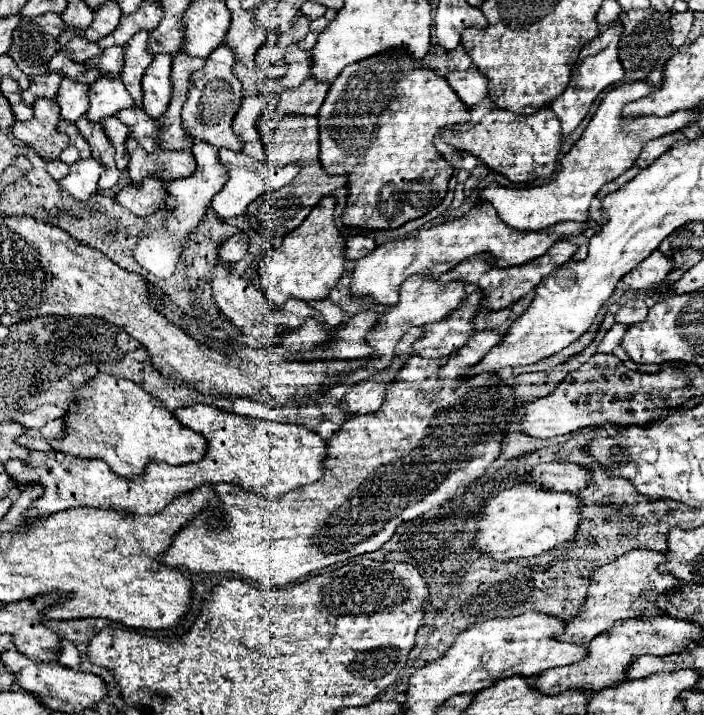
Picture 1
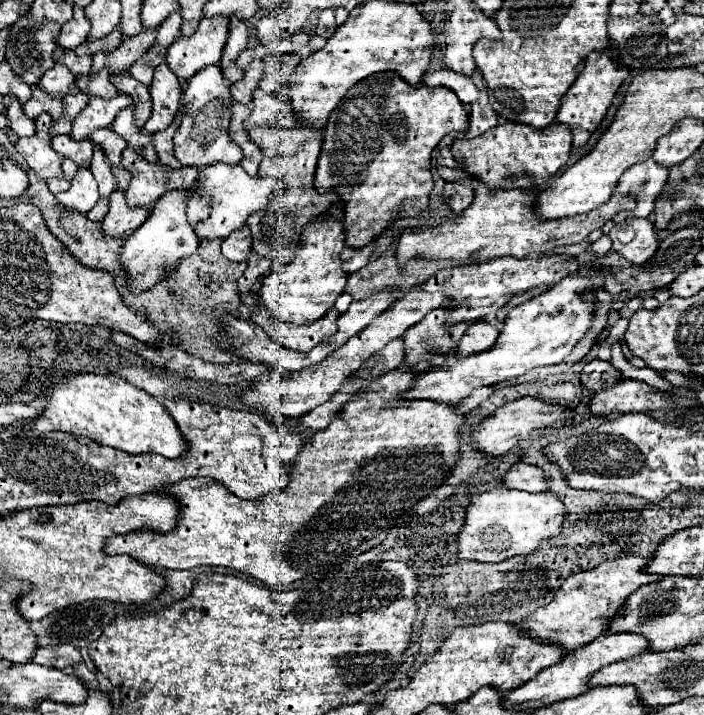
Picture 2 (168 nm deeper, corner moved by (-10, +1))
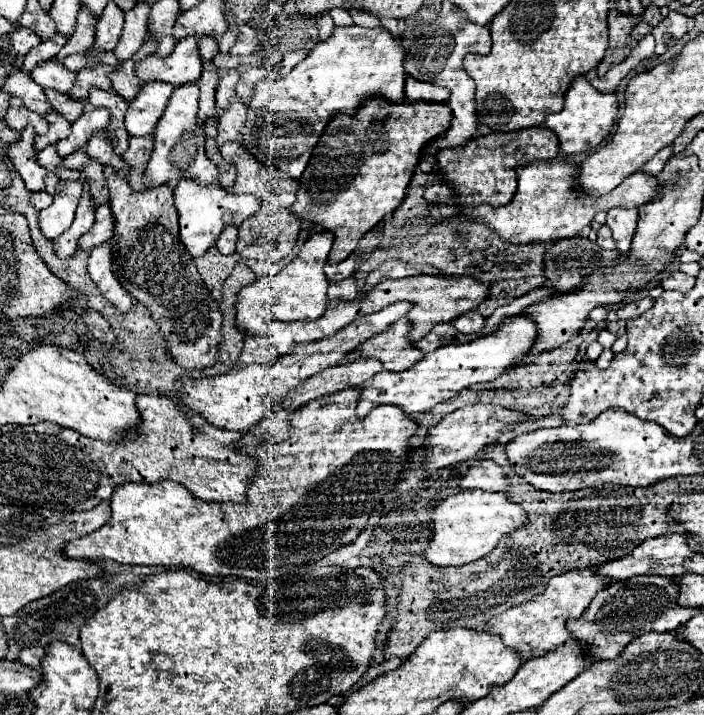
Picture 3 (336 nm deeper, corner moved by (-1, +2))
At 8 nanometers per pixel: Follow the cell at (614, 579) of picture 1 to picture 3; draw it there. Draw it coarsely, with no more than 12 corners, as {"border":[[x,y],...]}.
{"border":[[599,566],[549,580],[535,600],[491,618],[487,632],[521,652],[543,656],[571,640],[611,582]]}

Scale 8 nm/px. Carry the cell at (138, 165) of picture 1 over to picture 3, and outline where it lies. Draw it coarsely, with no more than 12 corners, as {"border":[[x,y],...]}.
{"border":[[105,166],[113,266],[173,360],[213,366],[223,316],[179,240],[173,188]]}

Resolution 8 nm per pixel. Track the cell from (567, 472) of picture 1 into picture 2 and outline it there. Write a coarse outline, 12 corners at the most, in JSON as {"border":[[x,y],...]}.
{"border":[[514,463],[502,477],[508,489],[546,491],[544,473]]}

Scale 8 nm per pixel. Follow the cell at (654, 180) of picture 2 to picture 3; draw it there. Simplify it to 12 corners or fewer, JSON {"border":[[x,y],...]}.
{"border":[[671,146],[641,166],[647,176],[657,176],[671,156]]}

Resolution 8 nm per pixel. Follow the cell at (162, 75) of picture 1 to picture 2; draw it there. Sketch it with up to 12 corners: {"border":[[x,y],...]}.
{"border":[[166,63],[154,71],[152,115],[144,129],[166,129],[180,111],[182,87]]}

